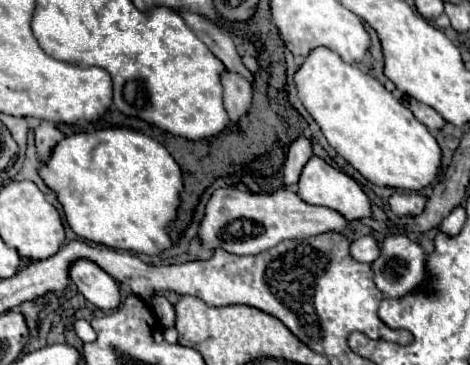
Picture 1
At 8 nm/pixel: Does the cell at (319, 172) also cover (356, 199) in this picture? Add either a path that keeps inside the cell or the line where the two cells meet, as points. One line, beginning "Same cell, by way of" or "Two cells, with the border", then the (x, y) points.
Same cell, by way of (336, 189)

